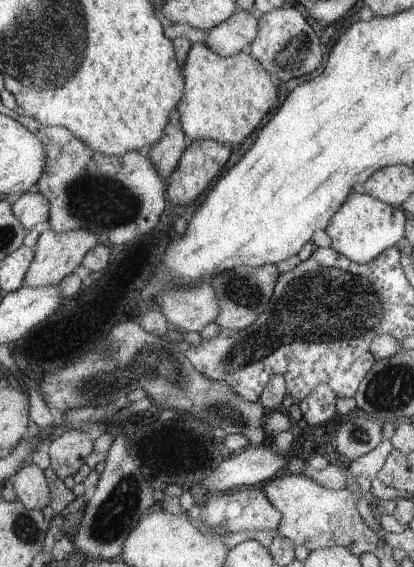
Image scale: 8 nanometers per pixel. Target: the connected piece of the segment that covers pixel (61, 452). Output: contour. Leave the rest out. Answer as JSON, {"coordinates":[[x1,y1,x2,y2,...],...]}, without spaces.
{"coordinates":[[68,429,58,434,48,450,51,470,64,481,86,464,87,456,93,452,92,438,80,429]]}

